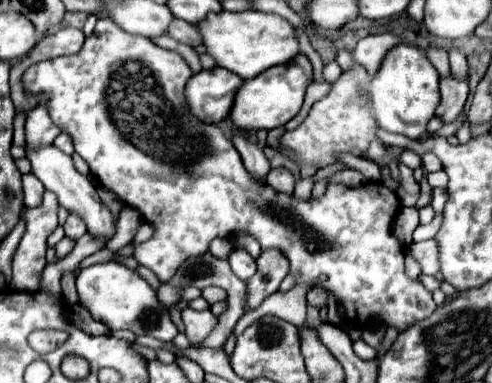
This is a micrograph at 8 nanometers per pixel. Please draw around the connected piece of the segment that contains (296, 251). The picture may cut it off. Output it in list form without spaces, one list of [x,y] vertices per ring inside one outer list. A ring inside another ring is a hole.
[[[108,18],[98,20],[94,34],[86,38],[78,54],[38,62],[24,74],[28,92],[48,94],[44,104],[48,106],[52,120],[56,120],[56,126],[60,126],[62,132],[72,136],[76,152],[86,160],[100,184],[114,192],[124,204],[138,210],[142,220],[154,228],[150,240],[134,246],[138,264],[156,272],[160,282],[166,282],[176,274],[184,260],[206,254],[216,236],[230,238],[236,232],[244,232],[254,236],[262,250],[280,250],[288,258],[290,274],[298,278],[298,284],[320,284],[326,292],[334,294],[344,308],[346,320],[354,326],[364,328],[376,318],[386,326],[404,332],[436,310],[432,292],[428,292],[420,280],[412,280],[404,274],[404,244],[398,242],[392,230],[400,210],[396,192],[382,182],[366,182],[354,188],[330,184],[322,198],[310,200],[300,200],[294,194],[274,190],[244,168],[234,144],[216,124],[206,124],[190,116],[184,98],[184,86],[190,76],[192,70],[180,54],[158,48],[144,36],[128,34],[108,22]]]

